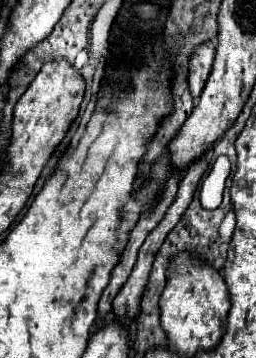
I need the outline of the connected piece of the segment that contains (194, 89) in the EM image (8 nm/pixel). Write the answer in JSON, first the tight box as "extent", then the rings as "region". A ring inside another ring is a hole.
{"extent":[189,43,215,99],"region":[[[203,43],[197,47],[193,59],[191,59],[191,71],[189,71],[189,91],[193,99],[199,99],[207,77],[213,67],[213,57],[215,57],[215,45],[213,43]]]}

